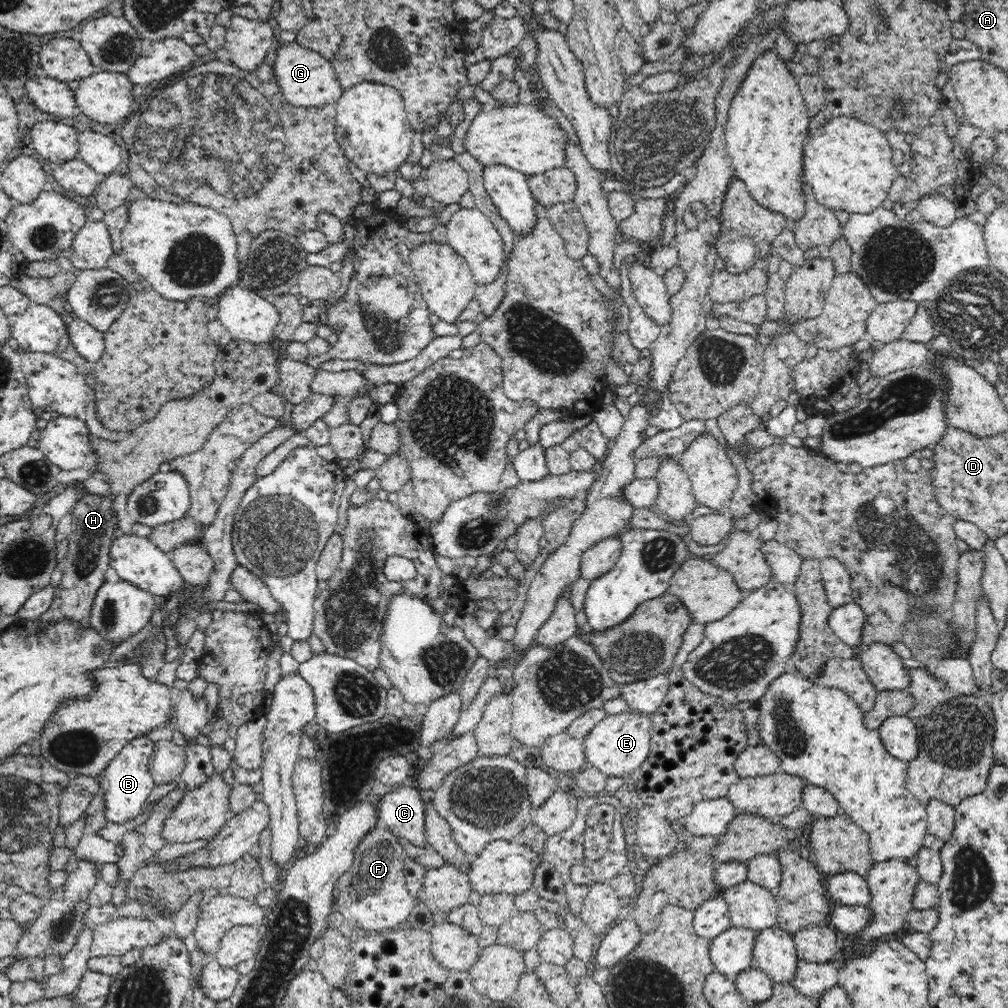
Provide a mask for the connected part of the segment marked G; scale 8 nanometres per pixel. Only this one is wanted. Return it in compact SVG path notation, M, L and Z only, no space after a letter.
M285 41L276 49L273 71L285 99L294 107L320 107L337 102L343 93L332 63L320 53L304 48L294 41Z

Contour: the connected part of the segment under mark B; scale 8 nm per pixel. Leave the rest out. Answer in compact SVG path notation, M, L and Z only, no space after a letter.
M140 736L123 747L107 766L102 779L107 783L103 794L102 811L112 824L126 824L142 813L146 800L157 787L150 775L149 764L153 755L155 736Z

